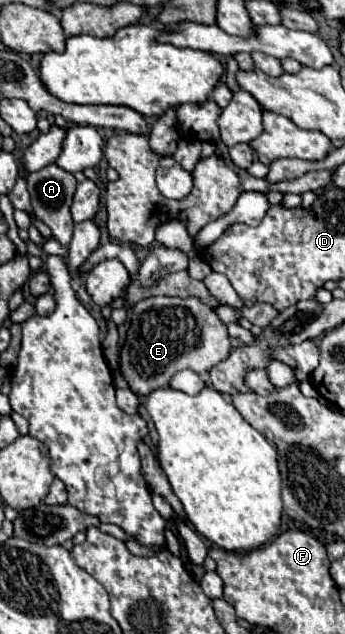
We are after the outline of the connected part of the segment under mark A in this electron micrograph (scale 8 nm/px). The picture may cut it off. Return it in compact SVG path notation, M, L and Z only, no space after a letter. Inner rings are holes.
M51 163L51 165L35 171L35 173L29 173L29 177L27 177L27 189L29 189L29 195L31 195L35 215L37 215L37 219L41 219L43 223L47 223L51 227L53 237L61 245L69 245L69 241L73 237L73 221L71 221L69 207L71 207L71 201L73 201L75 185L77 185L77 179L73 177L73 173L61 169L55 163Z

